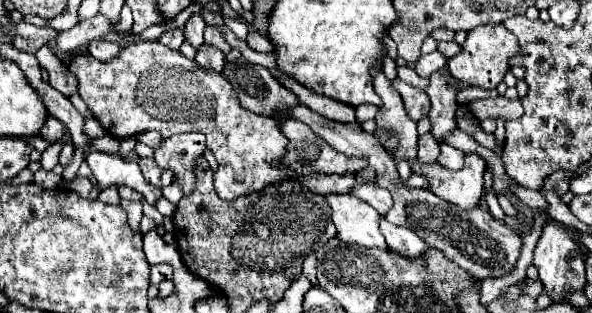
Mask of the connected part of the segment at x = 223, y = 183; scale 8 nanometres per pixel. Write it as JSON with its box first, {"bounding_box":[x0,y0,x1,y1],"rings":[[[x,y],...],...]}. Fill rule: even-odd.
{"bounding_box":[69,40,363,200],"rings":[[[157,40],[127,44],[107,62],[95,60],[91,54],[77,54],[69,70],[79,82],[77,88],[83,102],[107,134],[115,138],[127,138],[147,130],[157,130],[163,138],[181,132],[203,132],[207,136],[207,148],[219,162],[213,178],[215,192],[223,200],[235,200],[285,180],[293,180],[313,194],[351,194],[363,182],[357,174],[299,176],[285,164],[275,168],[273,162],[285,156],[289,144],[279,122],[241,108],[237,92],[219,72],[197,66],[197,62],[185,58],[179,50],[171,50]]]}

